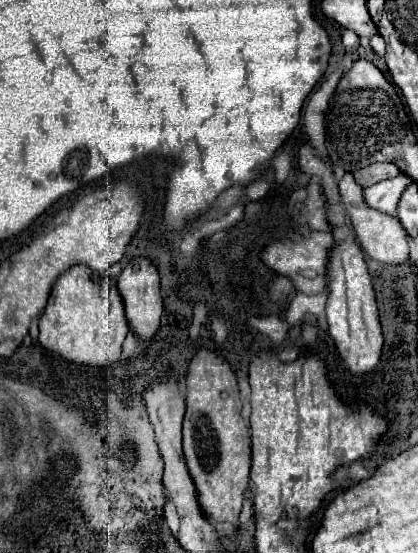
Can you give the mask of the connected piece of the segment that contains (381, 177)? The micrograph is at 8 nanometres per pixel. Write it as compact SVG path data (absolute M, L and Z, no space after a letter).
M374 163L374 165L368 165L364 169L354 171L352 175L354 175L356 183L366 189L370 185L376 185L380 181L386 181L386 179L392 179L392 177L400 175L400 171L392 163Z

